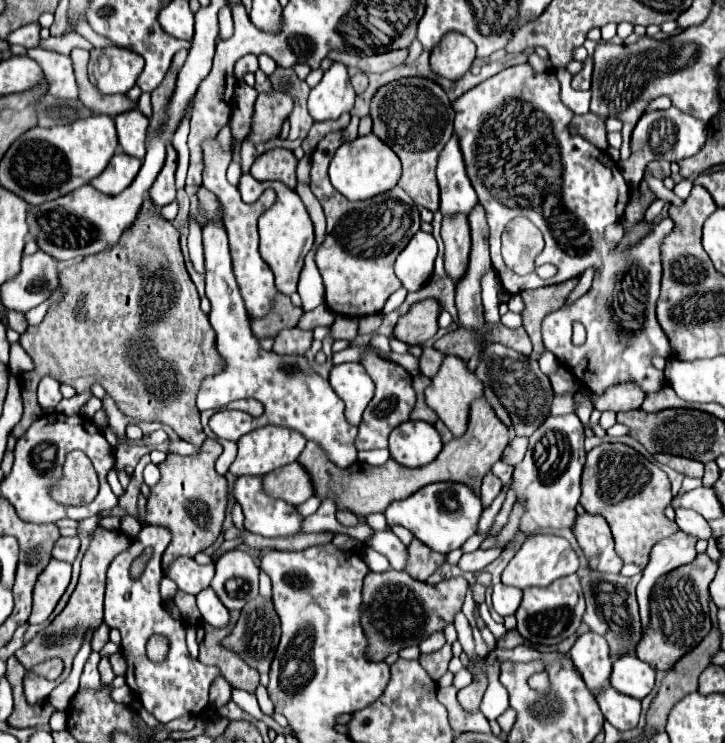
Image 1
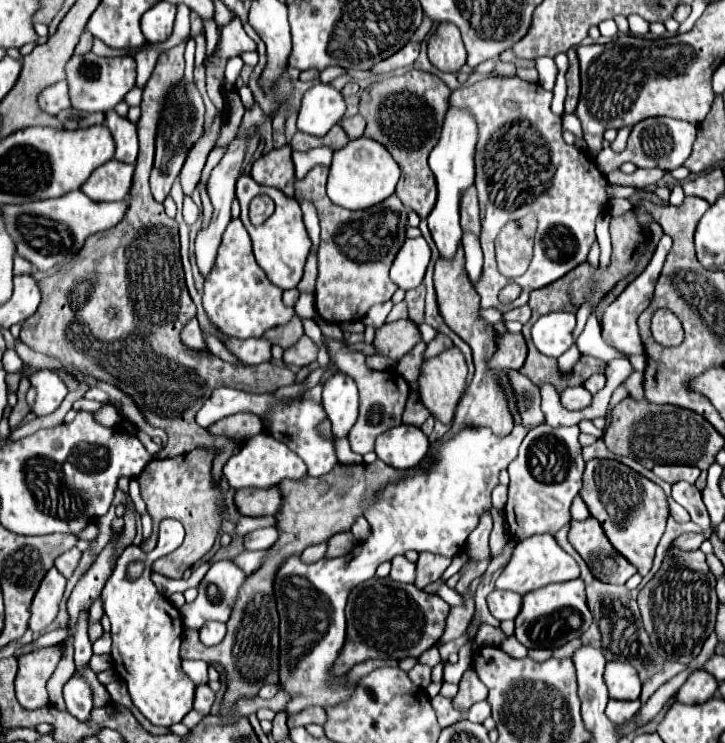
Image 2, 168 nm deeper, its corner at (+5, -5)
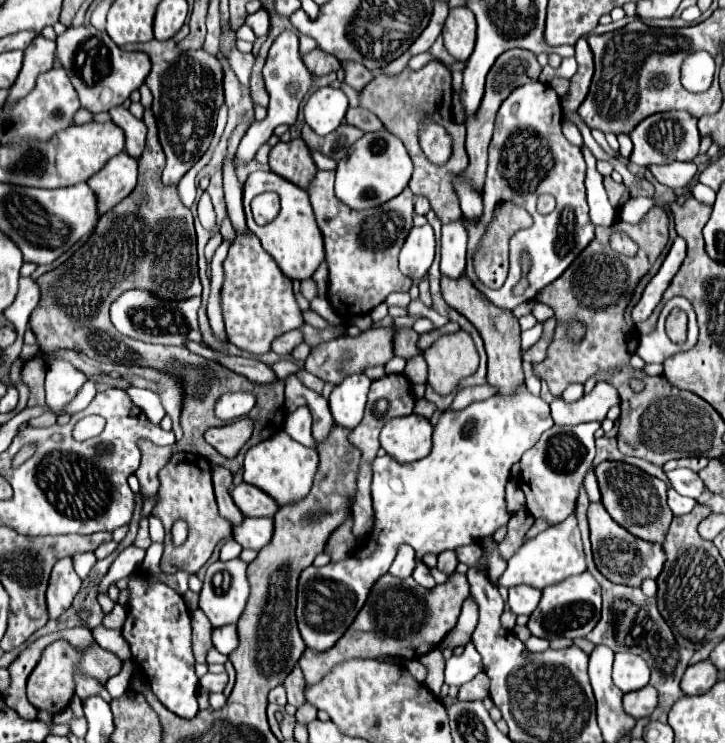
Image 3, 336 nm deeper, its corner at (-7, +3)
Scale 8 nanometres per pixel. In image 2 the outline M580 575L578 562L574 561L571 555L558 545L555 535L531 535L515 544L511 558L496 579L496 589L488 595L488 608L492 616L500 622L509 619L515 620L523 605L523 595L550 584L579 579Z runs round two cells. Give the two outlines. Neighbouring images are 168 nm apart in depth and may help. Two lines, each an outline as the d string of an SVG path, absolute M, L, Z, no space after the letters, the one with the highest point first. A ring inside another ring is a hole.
M537 534L518 541L512 550L511 558L503 567L495 582L495 590L508 590L520 595L547 587L550 584L579 579L581 575L578 562L558 545L555 535Z
M493 590L487 601L492 616L498 621L515 620L523 605L523 595L508 590Z

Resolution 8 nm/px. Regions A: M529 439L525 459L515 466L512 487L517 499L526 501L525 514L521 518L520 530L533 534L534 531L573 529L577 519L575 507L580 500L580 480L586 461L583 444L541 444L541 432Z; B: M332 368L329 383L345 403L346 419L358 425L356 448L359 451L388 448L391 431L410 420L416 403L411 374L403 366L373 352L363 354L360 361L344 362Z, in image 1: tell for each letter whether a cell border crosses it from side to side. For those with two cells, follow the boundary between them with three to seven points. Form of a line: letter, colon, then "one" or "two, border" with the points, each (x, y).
A: one
B: two, border (360, 361), (372, 380), (375, 389), (372, 398), (362, 411), (359, 424)

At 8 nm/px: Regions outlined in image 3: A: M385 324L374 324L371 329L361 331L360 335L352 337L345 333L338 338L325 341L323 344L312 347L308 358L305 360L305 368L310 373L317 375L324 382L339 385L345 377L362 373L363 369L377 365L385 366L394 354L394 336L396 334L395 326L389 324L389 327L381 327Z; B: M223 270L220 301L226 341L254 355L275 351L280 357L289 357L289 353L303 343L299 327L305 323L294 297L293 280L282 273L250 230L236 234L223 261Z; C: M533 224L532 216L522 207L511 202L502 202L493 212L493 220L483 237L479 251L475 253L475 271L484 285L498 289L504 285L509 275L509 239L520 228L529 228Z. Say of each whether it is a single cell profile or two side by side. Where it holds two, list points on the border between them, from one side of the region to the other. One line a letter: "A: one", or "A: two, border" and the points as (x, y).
A: one
B: two, border (298, 329), (288, 330), (280, 334), (270, 344), (271, 350)
C: one

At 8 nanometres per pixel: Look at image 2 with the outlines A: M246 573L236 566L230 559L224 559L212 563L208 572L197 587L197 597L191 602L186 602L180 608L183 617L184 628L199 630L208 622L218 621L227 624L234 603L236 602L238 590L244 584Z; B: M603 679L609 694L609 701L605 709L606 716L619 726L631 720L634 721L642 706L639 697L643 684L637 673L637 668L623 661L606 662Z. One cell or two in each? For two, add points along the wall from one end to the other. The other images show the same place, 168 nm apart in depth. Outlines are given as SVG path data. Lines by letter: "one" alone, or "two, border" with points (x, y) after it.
A: one
B: two, border (609, 700), (624, 699), (638, 700)

